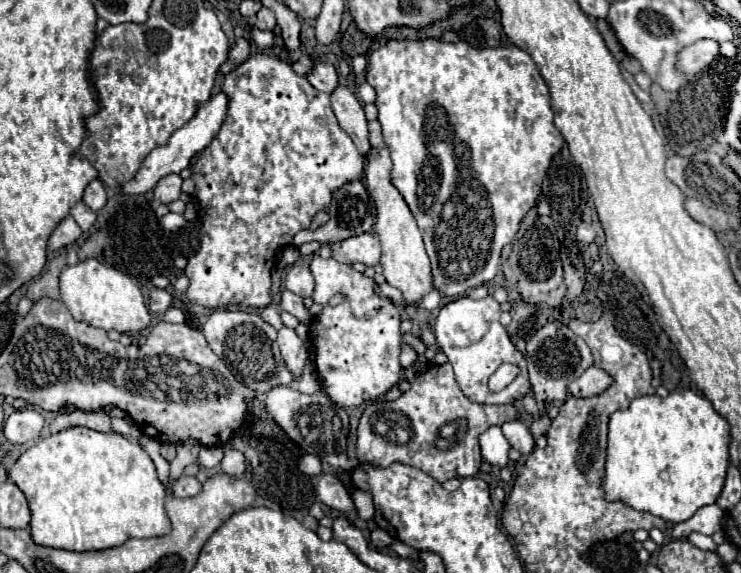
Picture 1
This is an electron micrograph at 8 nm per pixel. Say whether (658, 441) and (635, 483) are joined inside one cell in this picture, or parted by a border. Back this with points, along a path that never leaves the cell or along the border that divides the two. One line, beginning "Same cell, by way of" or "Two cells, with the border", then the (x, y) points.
Same cell, by way of (643, 458)

